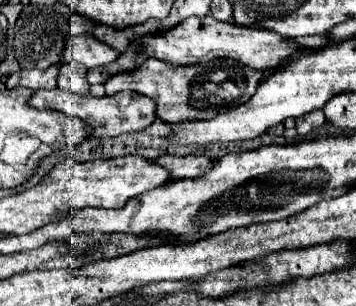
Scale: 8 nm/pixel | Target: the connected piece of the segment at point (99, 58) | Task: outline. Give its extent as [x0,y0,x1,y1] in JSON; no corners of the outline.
[62,33,120,69]

